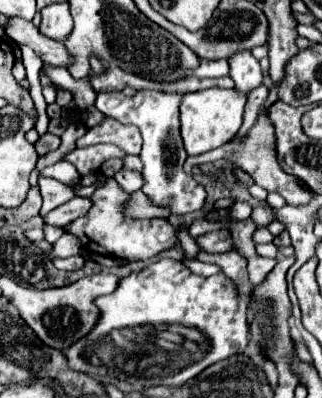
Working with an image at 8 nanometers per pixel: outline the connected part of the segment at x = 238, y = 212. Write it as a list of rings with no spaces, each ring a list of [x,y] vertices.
[[[234,202],[228,210],[228,216],[232,216],[232,220],[248,220],[252,214],[252,206],[248,202]]]

